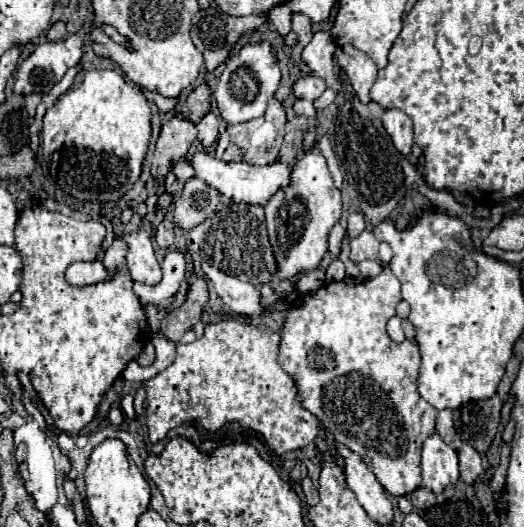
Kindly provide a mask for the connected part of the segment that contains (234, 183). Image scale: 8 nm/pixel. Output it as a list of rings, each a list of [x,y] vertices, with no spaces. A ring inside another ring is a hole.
[[[194,152],[190,158],[190,164],[202,182],[216,188],[218,192],[232,198],[234,202],[264,206],[270,200],[270,196],[278,192],[280,186],[286,186],[290,182],[290,166],[284,162],[274,162],[268,166],[254,166],[254,164],[246,164],[246,162],[222,162],[206,152]]]

